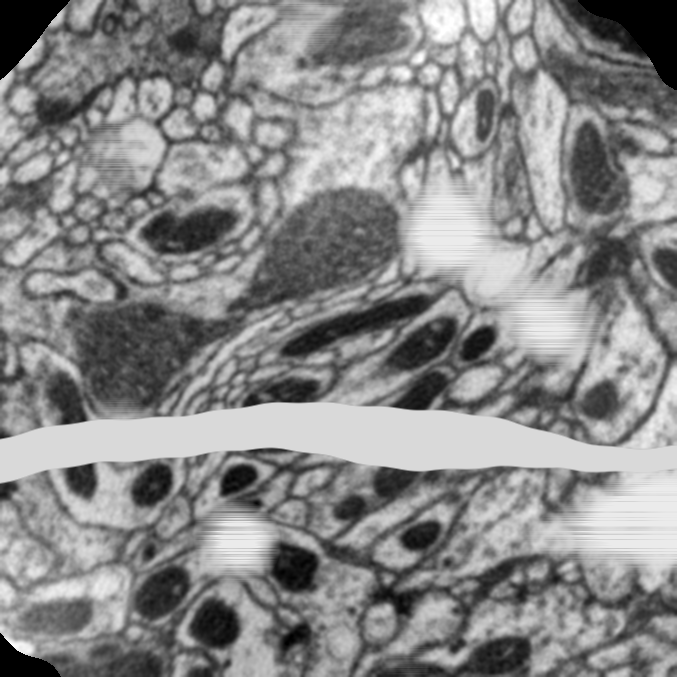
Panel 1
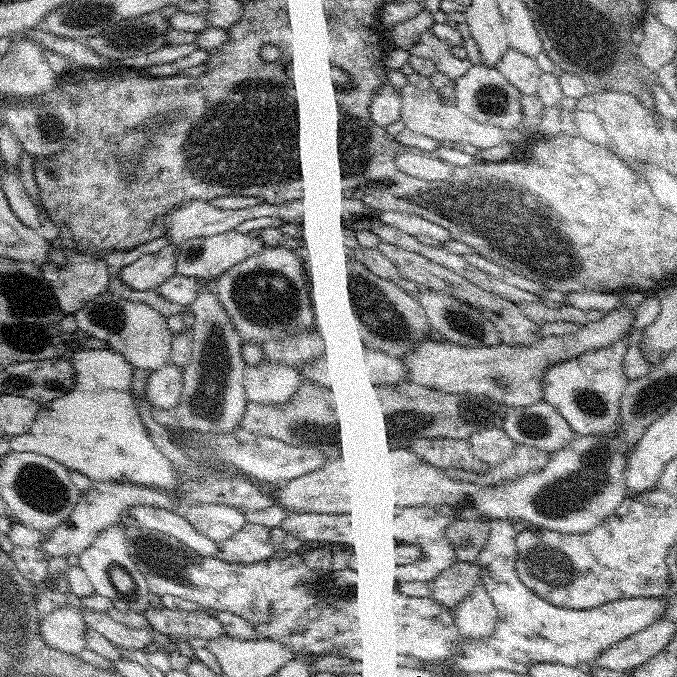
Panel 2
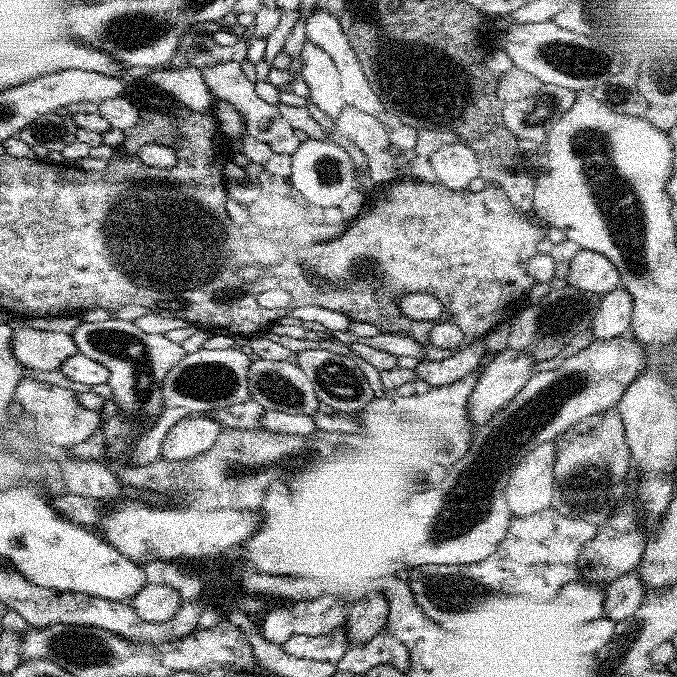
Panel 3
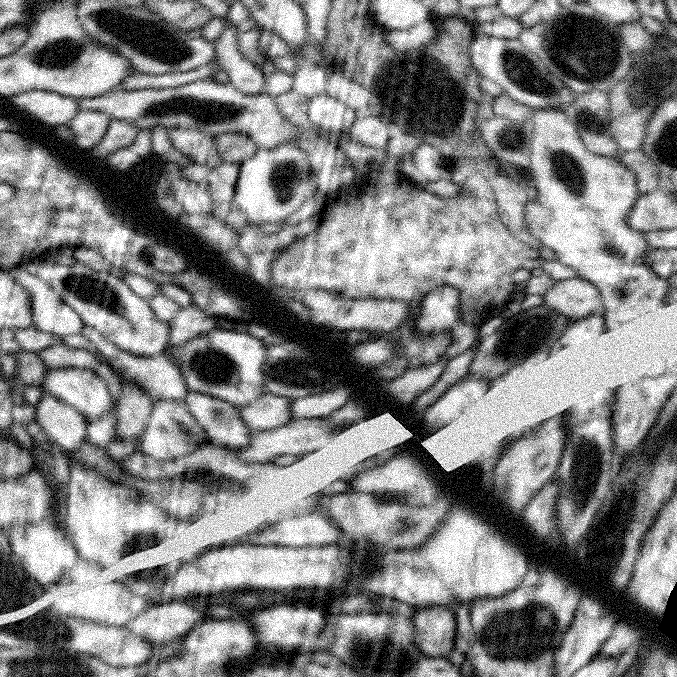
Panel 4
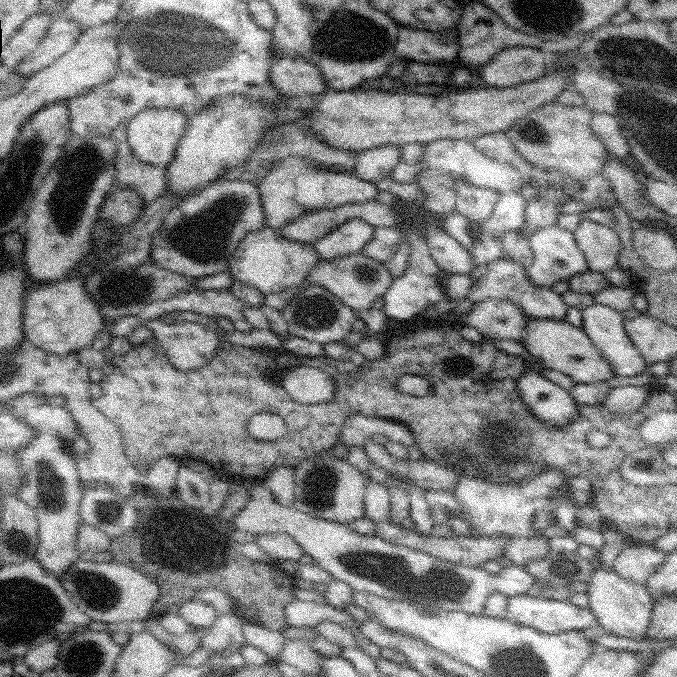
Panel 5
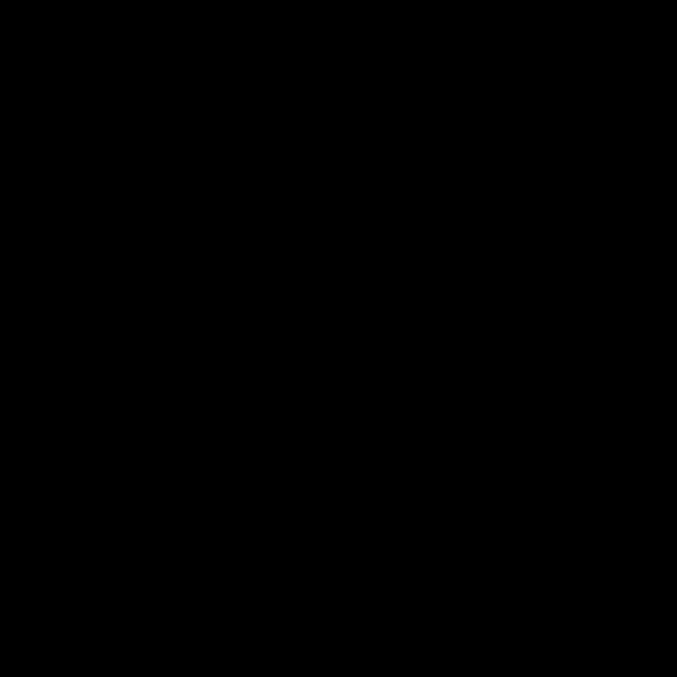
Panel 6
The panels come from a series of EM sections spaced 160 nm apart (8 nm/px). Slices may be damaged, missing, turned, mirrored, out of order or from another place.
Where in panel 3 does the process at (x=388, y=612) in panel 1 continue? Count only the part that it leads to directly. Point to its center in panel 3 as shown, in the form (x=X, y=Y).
(x=159, y=603)

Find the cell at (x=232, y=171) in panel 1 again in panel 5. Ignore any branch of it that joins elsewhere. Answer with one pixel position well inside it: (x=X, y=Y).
(x=325, y=487)

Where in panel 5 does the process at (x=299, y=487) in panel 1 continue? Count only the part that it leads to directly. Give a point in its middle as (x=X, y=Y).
(x=346, y=239)

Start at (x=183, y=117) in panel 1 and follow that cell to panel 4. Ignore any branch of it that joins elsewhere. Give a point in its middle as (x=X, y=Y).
(x=326, y=112)

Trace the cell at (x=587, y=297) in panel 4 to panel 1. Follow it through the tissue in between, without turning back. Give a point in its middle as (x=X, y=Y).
(x=445, y=17)

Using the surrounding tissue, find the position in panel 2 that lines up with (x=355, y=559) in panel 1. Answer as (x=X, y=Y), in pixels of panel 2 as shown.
(x=254, y=463)

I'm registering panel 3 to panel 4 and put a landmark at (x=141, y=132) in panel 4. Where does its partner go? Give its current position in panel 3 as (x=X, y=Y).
(x=189, y=126)

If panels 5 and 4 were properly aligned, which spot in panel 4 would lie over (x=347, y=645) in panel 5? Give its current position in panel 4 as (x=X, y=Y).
(x=246, y=25)

